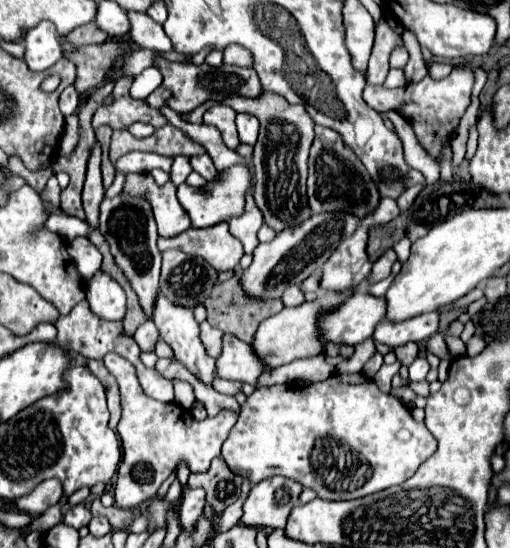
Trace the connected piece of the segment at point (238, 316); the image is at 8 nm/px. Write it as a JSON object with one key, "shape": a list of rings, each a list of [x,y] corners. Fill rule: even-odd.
{"shape":[[[234,272],[234,276],[222,284],[216,284],[212,288],[212,294],[208,296],[208,300],[204,302],[206,310],[208,310],[208,322],[218,328],[218,330],[224,330],[224,332],[234,332],[238,330],[238,338],[242,340],[248,340],[252,342],[252,336],[256,334],[256,328],[262,320],[278,314],[284,304],[280,298],[276,300],[252,300],[252,296],[244,296],[244,290],[240,288],[240,272]]]}

